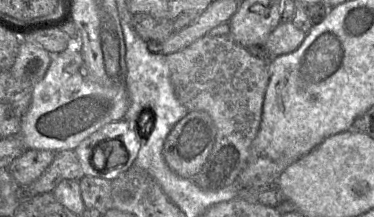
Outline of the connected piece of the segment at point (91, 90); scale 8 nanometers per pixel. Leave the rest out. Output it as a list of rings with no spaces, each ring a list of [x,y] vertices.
[[[67,48],[52,56],[49,68],[41,81],[32,87],[32,99],[27,112],[21,117],[19,136],[26,150],[49,150],[55,154],[75,148],[91,134],[108,123],[124,118],[130,105],[125,82],[101,84],[86,77],[86,65],[81,51]]]

